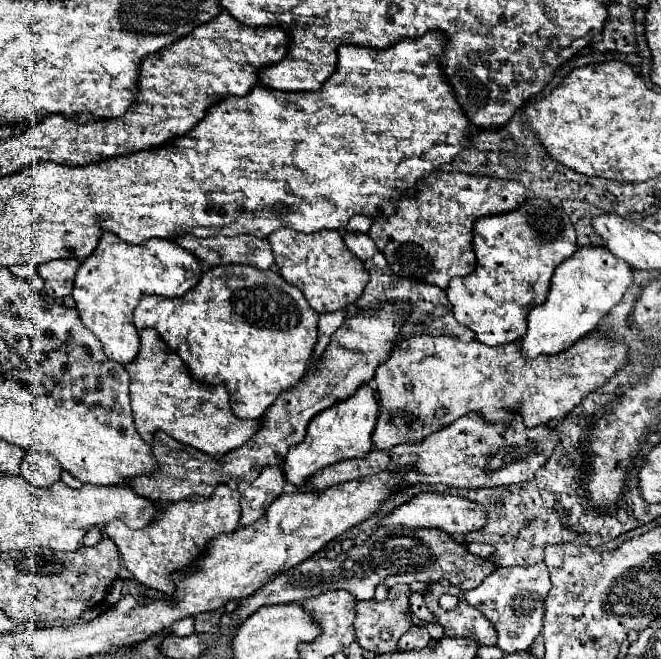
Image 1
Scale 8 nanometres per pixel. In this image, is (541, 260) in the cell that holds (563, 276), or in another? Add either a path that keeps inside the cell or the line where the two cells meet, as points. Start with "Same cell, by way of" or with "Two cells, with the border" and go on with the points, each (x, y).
Two cells, with the border (526, 312), (532, 309), (533, 306), (540, 306), (546, 302), (550, 292), (554, 269), (566, 261), (569, 256), (572, 256), (577, 248)

